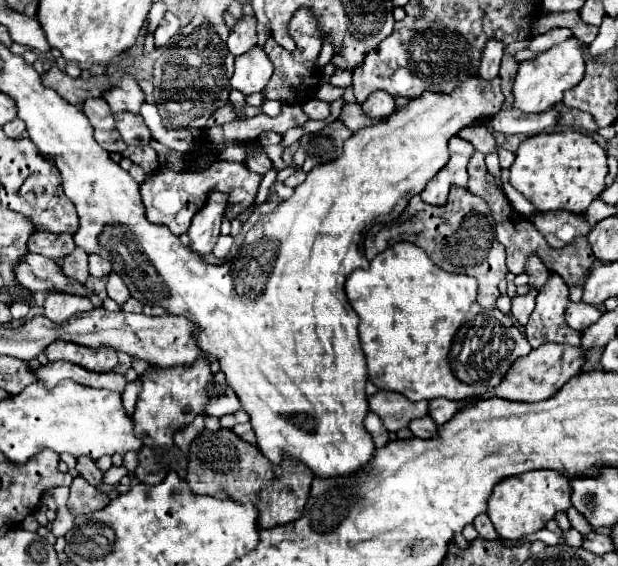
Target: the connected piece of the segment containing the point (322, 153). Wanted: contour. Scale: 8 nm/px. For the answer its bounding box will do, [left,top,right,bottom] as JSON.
[299,121,351,173]

